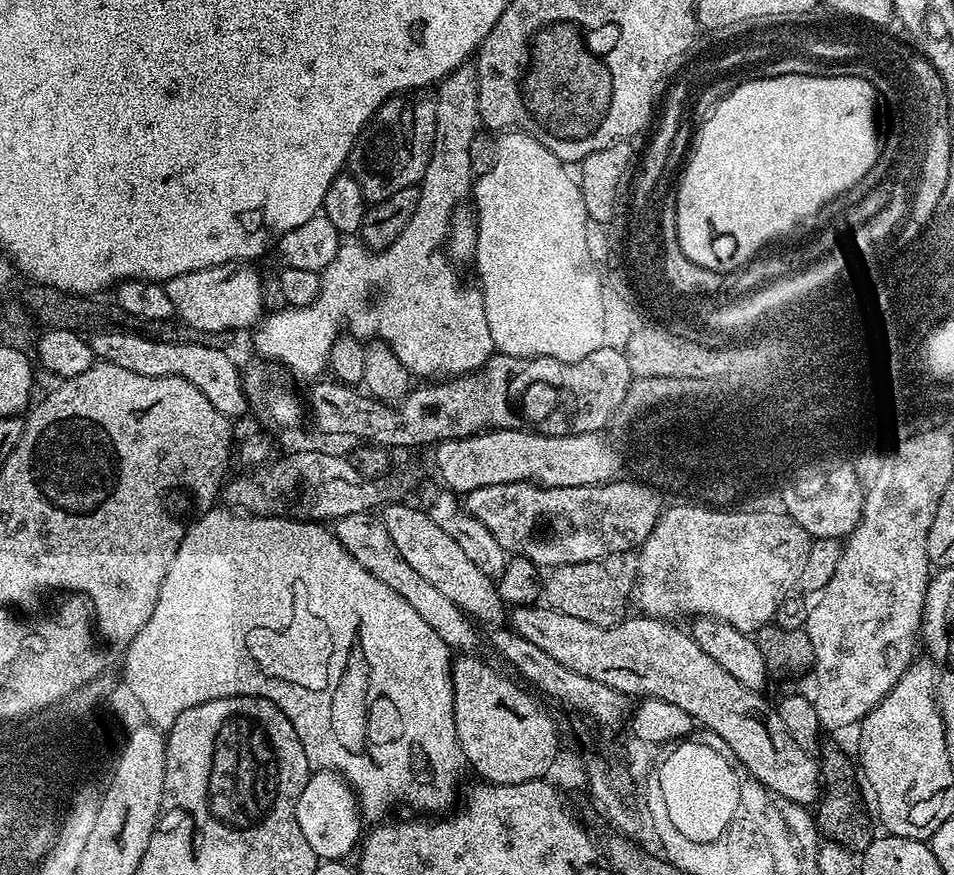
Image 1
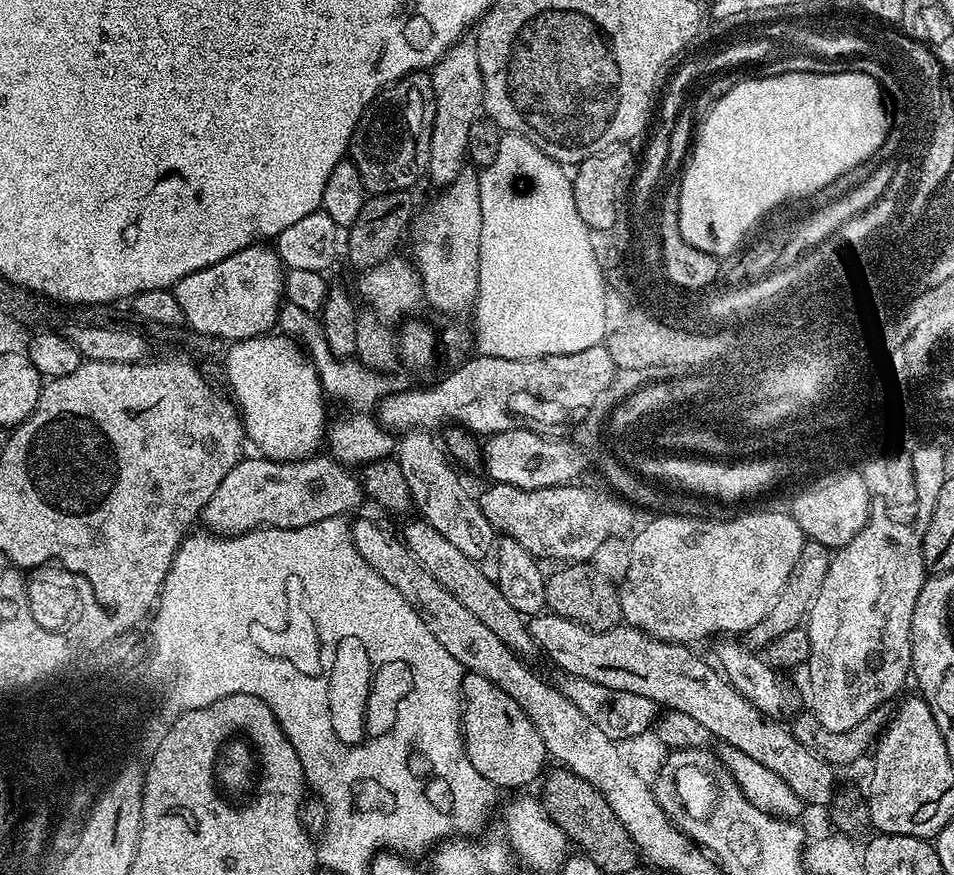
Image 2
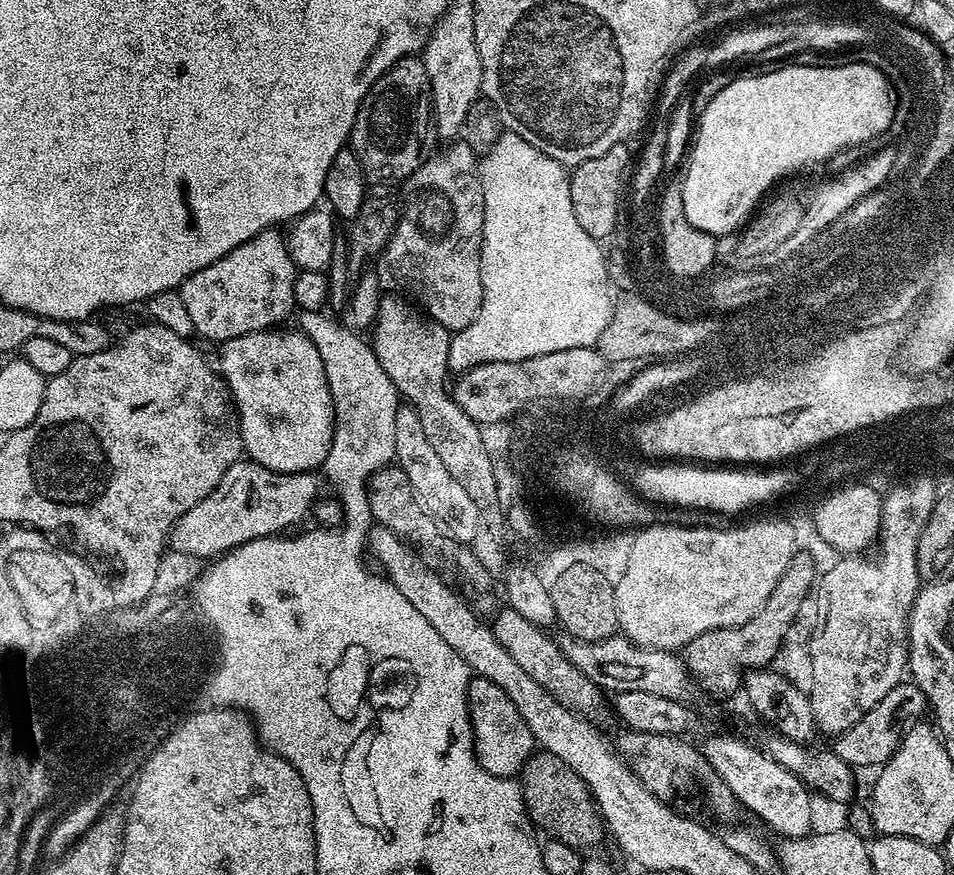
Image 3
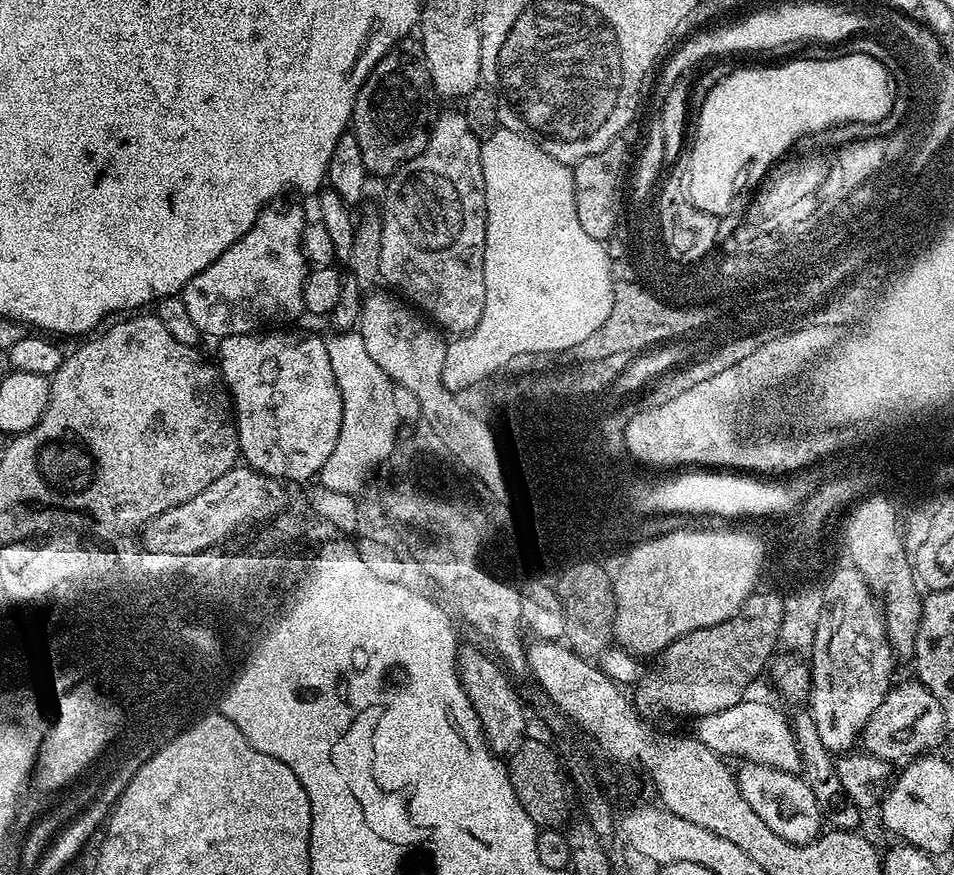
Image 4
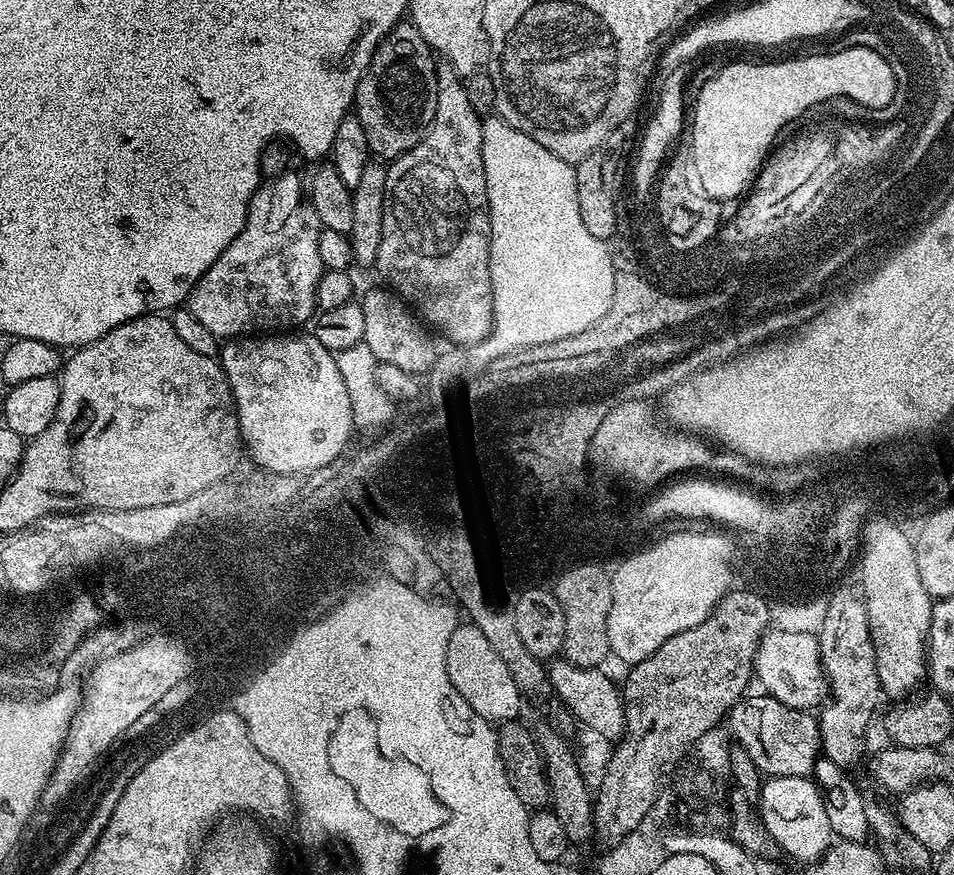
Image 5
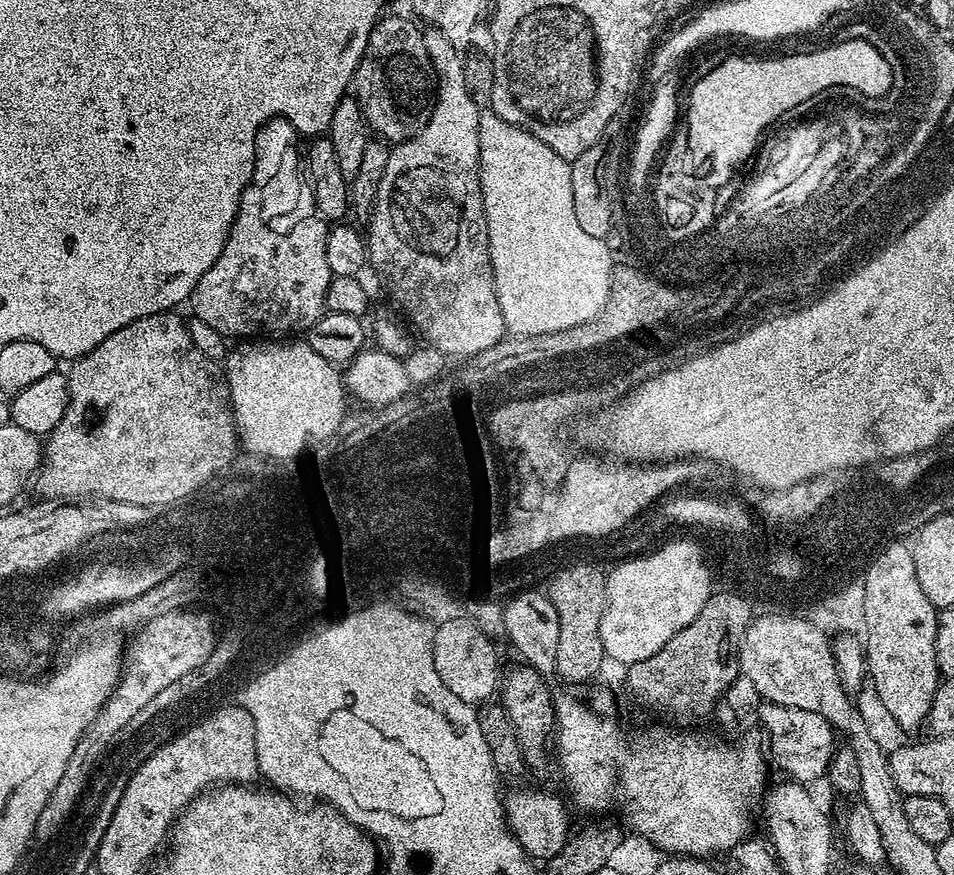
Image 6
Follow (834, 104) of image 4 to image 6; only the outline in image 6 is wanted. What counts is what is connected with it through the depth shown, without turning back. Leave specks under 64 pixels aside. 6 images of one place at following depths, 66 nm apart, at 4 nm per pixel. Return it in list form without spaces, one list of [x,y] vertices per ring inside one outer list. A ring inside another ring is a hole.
[[[849,41],[841,44],[832,44],[828,50],[820,55],[806,55],[801,59],[791,60],[747,60],[744,56],[732,56],[721,64],[716,64],[696,85],[692,88],[688,100],[692,103],[692,118],[690,124],[693,129],[714,128],[713,136],[704,136],[700,140],[700,148],[708,152],[708,176],[706,172],[706,184],[711,189],[723,189],[723,184],[728,184],[735,174],[736,168],[751,161],[757,155],[761,147],[760,135],[768,127],[775,125],[777,121],[788,115],[790,106],[794,106],[796,100],[804,100],[808,92],[816,92],[816,88],[822,86],[851,86],[863,88],[866,92],[883,92],[888,86],[888,68],[872,48],[864,44],[855,44]]]

